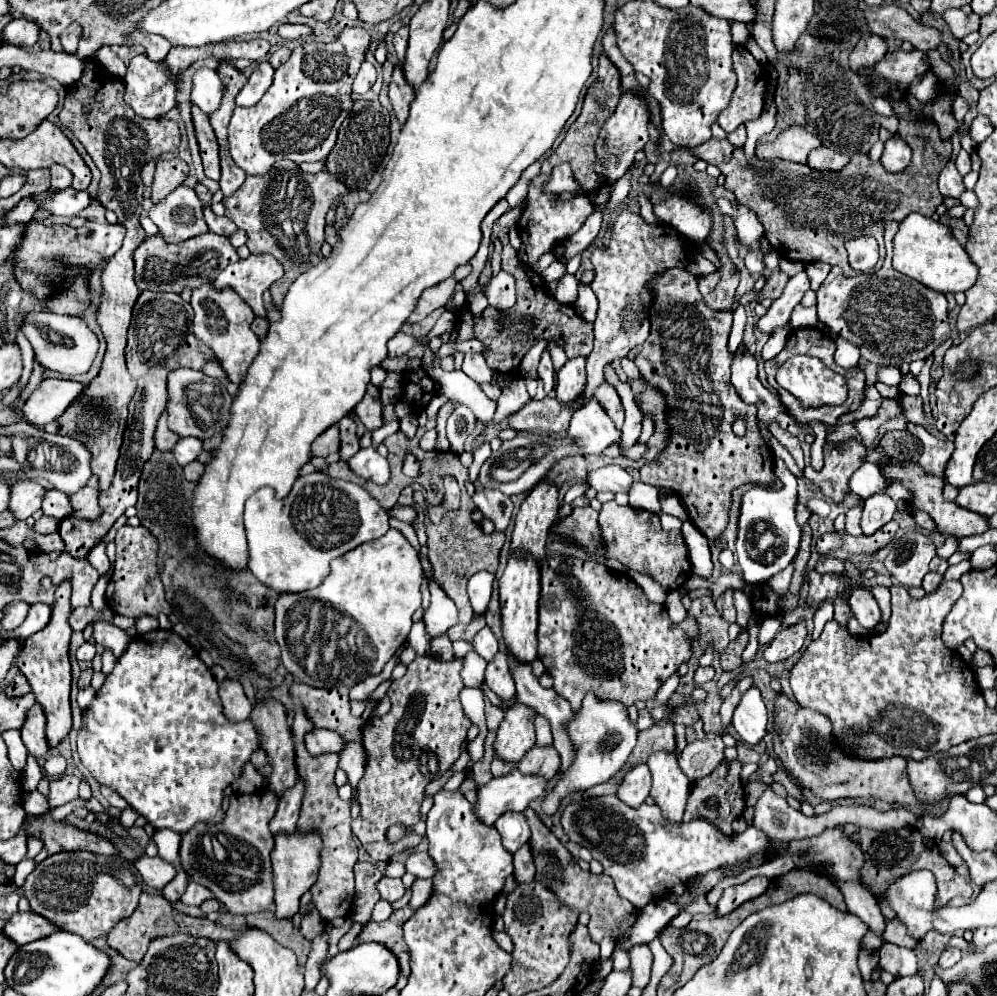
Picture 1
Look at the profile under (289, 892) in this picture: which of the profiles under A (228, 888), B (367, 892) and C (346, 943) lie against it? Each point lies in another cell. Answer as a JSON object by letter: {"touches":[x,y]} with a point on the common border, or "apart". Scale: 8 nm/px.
{"A":{"touches":[272,873]},"B":"apart","C":"apart"}

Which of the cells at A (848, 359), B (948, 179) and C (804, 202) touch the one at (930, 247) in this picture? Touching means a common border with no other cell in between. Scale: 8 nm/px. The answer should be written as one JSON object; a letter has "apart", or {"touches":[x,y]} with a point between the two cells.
{"A":"apart","B":"apart","C":{"touches":[917,213]}}

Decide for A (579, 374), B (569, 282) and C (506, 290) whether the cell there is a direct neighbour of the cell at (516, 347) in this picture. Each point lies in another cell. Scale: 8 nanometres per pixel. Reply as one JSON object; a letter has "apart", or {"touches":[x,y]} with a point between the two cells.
{"A":{"touches":[577,356]},"B":{"touches":[561,302]},"C":{"touches":[510,305]}}

